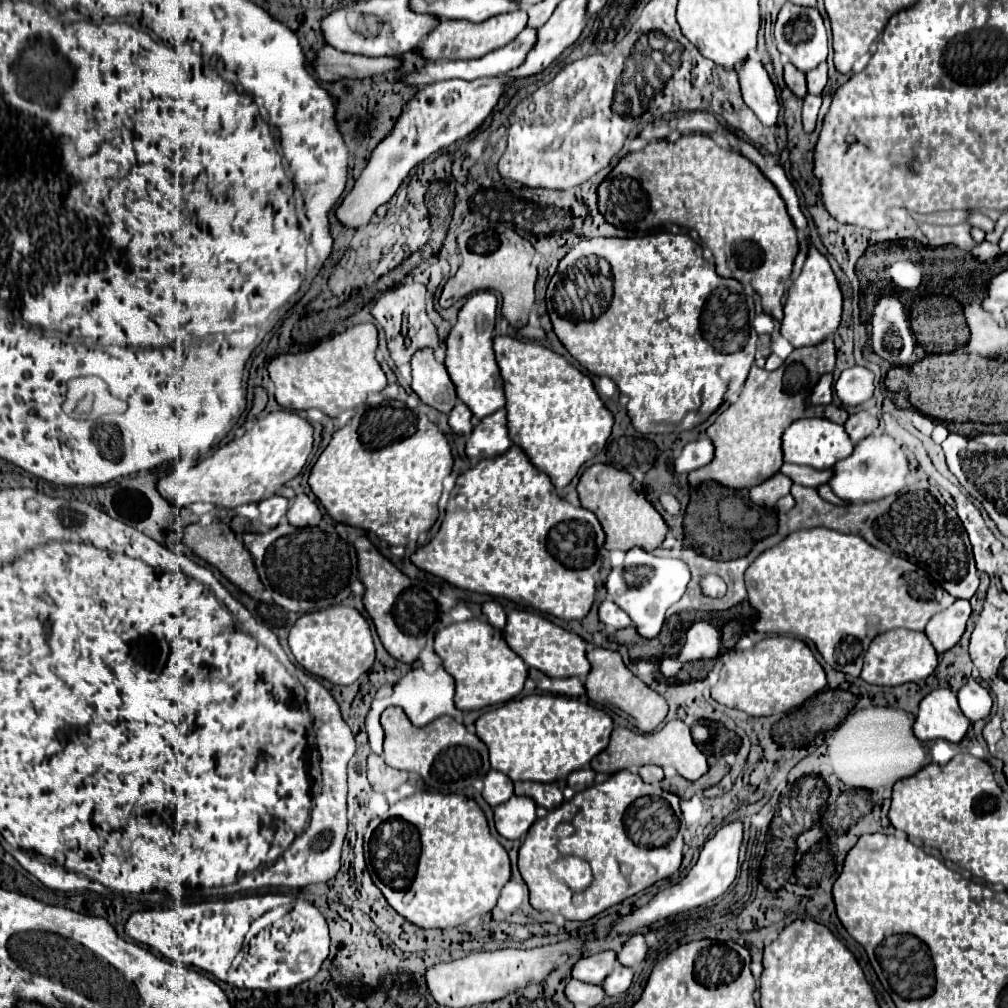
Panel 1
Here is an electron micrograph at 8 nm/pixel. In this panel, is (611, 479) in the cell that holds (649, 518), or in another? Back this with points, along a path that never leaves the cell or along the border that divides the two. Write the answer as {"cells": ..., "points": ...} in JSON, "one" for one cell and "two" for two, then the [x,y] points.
{"cells":"one","points":[[627,502]]}

